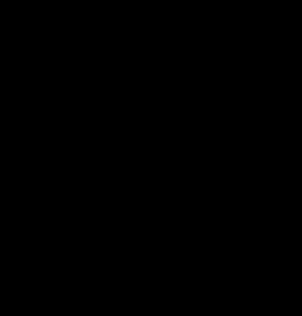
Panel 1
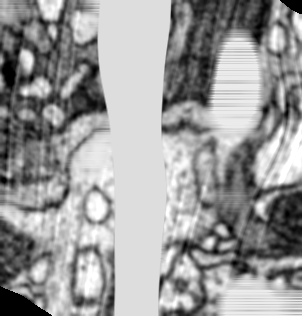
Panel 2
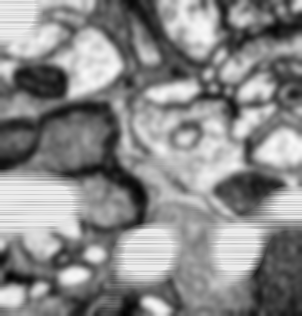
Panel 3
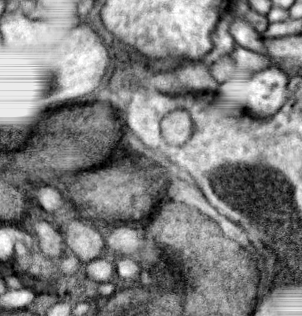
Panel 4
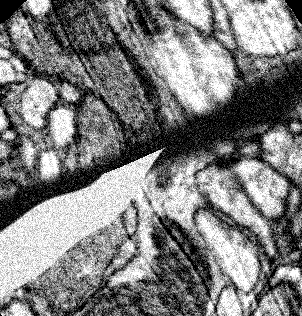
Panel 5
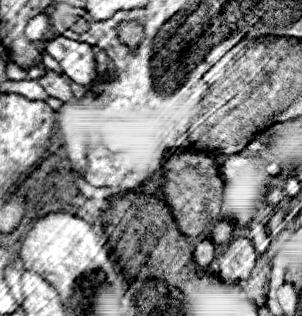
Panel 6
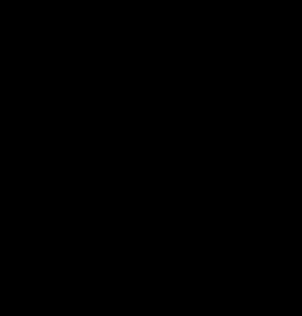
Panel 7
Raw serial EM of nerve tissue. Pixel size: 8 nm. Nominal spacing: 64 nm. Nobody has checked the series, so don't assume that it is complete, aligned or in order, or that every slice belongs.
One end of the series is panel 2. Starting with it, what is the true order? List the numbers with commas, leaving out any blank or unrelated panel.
2, 5, 3, 6, 4

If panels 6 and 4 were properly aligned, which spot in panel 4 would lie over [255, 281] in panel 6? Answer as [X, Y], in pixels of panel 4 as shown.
[35, 261]

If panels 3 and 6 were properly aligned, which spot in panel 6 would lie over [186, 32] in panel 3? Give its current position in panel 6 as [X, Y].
[21, 126]

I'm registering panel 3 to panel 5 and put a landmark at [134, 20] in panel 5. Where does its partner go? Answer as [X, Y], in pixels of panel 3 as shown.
[40, 95]

